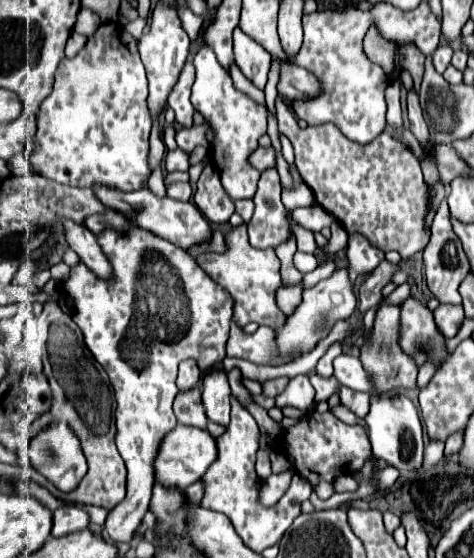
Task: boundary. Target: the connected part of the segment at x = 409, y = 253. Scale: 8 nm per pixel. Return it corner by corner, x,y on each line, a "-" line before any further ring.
277,97
279,131
293,143
297,171
313,189
315,201
333,213
349,233
367,237
381,251
397,251
409,263
429,241
429,231
423,229
427,185
423,185
423,173
413,151
385,131
371,143
361,145
343,137
335,125
301,129
293,115
287,101

